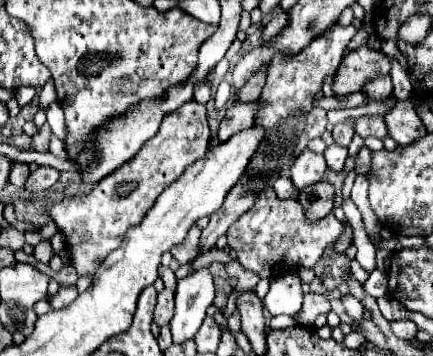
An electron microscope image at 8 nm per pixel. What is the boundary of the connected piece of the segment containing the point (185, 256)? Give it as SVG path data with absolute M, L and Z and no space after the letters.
M193 225L187 233L187 237L183 239L183 243L175 245L175 249L171 249L171 255L179 261L179 263L189 263L199 255L199 227Z

